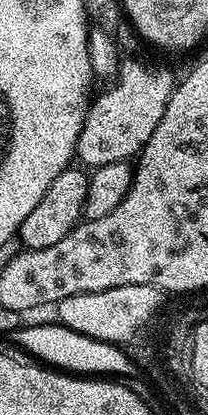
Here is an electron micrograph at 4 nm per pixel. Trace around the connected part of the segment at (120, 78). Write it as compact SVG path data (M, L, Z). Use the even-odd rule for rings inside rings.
M126 60L109 84L111 86L99 98L97 95L91 101L80 128L76 158L86 168L125 162L141 154L144 144L148 144L148 136L156 132L160 116L164 116L164 108L168 108L176 78L158 66Z

